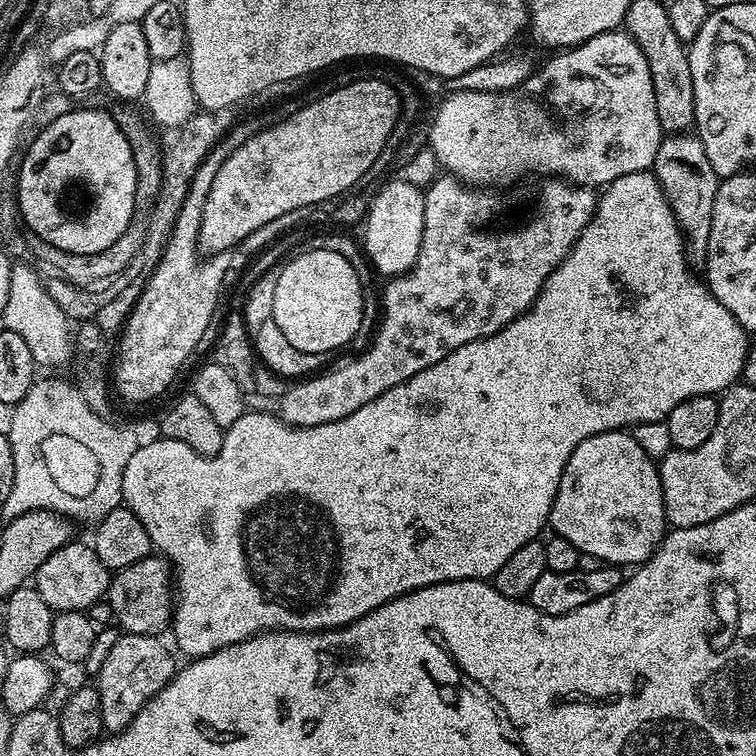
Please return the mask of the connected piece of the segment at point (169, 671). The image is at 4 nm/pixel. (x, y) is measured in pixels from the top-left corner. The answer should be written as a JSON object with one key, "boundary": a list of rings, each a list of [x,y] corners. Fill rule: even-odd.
{"boundary":[[[133,632],[121,634],[118,642],[114,642],[110,654],[106,654],[106,662],[102,662],[102,670],[94,678],[94,687],[100,695],[102,706],[102,722],[104,732],[115,734],[120,732],[132,719],[171,681],[178,671],[178,663],[172,657],[173,649],[163,644],[160,636],[147,636]]]}

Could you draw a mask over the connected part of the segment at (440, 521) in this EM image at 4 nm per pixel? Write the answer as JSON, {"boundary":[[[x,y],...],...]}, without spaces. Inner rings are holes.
{"boundary":[[[651,171],[626,174],[622,178],[607,184],[603,191],[599,193],[596,202],[596,214],[592,217],[592,221],[582,230],[582,234],[574,242],[568,257],[552,271],[550,278],[546,278],[538,298],[532,303],[531,308],[527,312],[524,312],[517,320],[510,322],[505,328],[498,330],[494,334],[481,336],[479,340],[474,342],[466,342],[466,346],[458,346],[458,350],[446,354],[446,358],[442,358],[442,362],[434,362],[434,366],[426,366],[426,370],[422,370],[408,380],[404,380],[398,386],[386,390],[386,394],[382,394],[374,402],[366,402],[366,406],[354,410],[354,414],[350,414],[338,422],[326,422],[322,426],[293,428],[292,425],[284,423],[279,415],[272,413],[271,416],[268,412],[252,412],[252,410],[248,410],[245,411],[242,418],[238,418],[238,422],[234,422],[234,426],[226,429],[222,450],[216,456],[198,454],[190,446],[186,446],[186,442],[181,440],[159,438],[160,440],[152,440],[149,444],[141,443],[137,447],[136,453],[130,458],[130,462],[126,462],[126,470],[122,478],[123,503],[134,514],[138,514],[138,522],[142,522],[142,526],[146,526],[146,534],[150,534],[150,542],[153,549],[168,561],[174,573],[174,607],[172,609],[170,633],[172,632],[173,638],[176,639],[177,645],[175,644],[175,647],[177,649],[180,647],[188,655],[188,658],[199,658],[208,656],[212,652],[217,652],[219,648],[237,644],[269,630],[291,630],[298,633],[327,632],[329,628],[345,628],[347,624],[362,618],[366,614],[370,614],[378,606],[382,606],[391,600],[397,600],[399,596],[405,596],[407,592],[417,592],[419,588],[429,588],[435,584],[450,582],[451,580],[488,580],[492,578],[516,550],[521,549],[526,543],[537,539],[541,535],[539,532],[546,528],[548,515],[554,506],[558,482],[562,478],[562,470],[566,470],[566,462],[570,458],[570,454],[574,454],[574,450],[583,440],[590,438],[594,434],[628,430],[638,424],[649,424],[659,420],[667,421],[670,410],[674,410],[674,406],[678,406],[678,402],[686,402],[686,398],[694,398],[695,396],[711,396],[723,393],[743,377],[744,363],[748,357],[750,333],[740,325],[738,318],[734,318],[734,314],[730,314],[730,310],[726,310],[726,306],[722,306],[722,302],[718,302],[718,298],[714,298],[714,294],[708,289],[707,283],[699,275],[696,277],[688,269],[688,260],[690,261],[690,256],[686,251],[684,234],[676,224],[670,202],[666,198],[662,186],[656,181],[655,175]],[[300,496],[308,496],[309,502],[317,504],[324,511],[325,518],[332,520],[332,532],[336,535],[336,552],[331,552],[330,549],[324,548],[324,528],[322,525],[300,524]]]}

